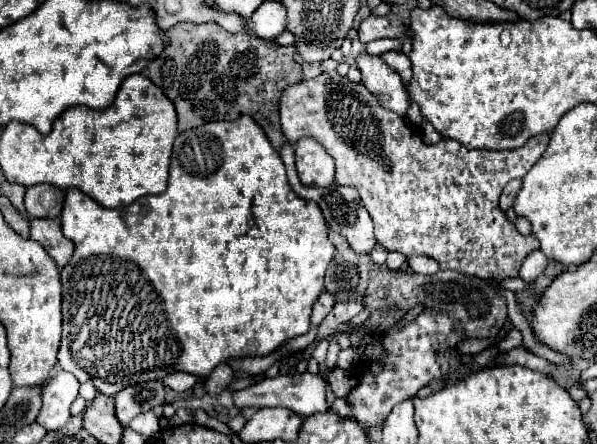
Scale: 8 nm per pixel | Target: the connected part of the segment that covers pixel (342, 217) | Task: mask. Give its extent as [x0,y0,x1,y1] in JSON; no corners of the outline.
[279,143,377,253]

